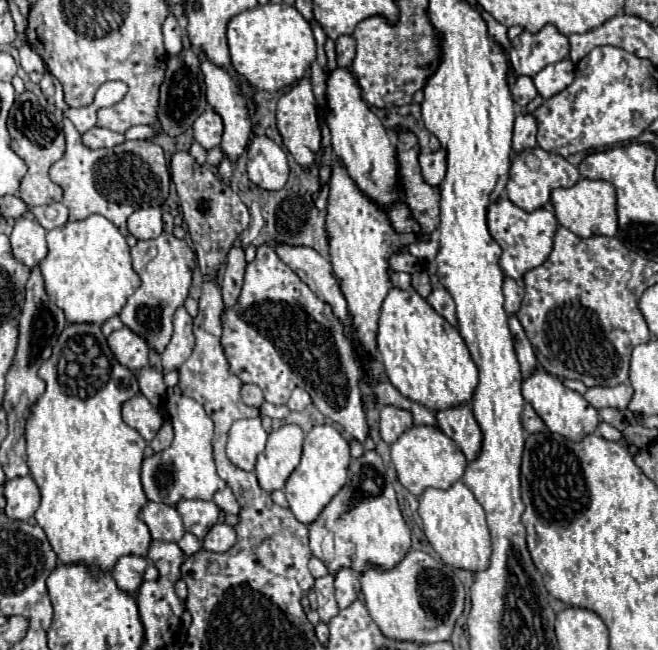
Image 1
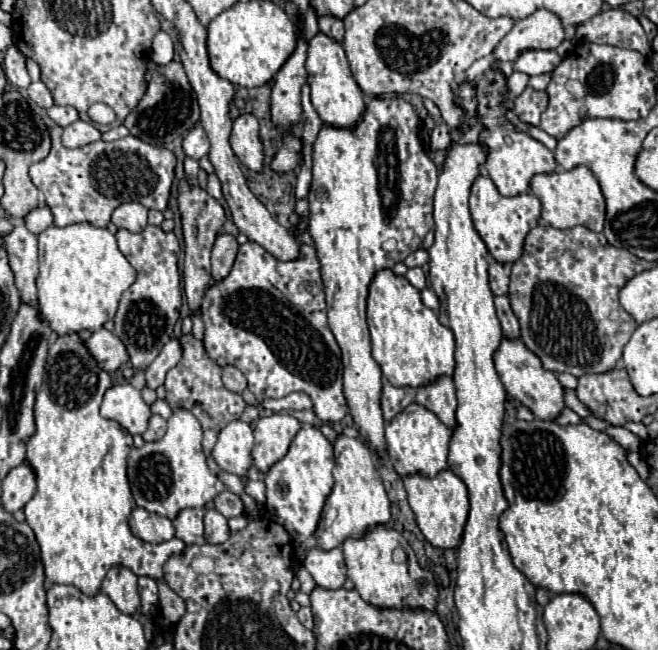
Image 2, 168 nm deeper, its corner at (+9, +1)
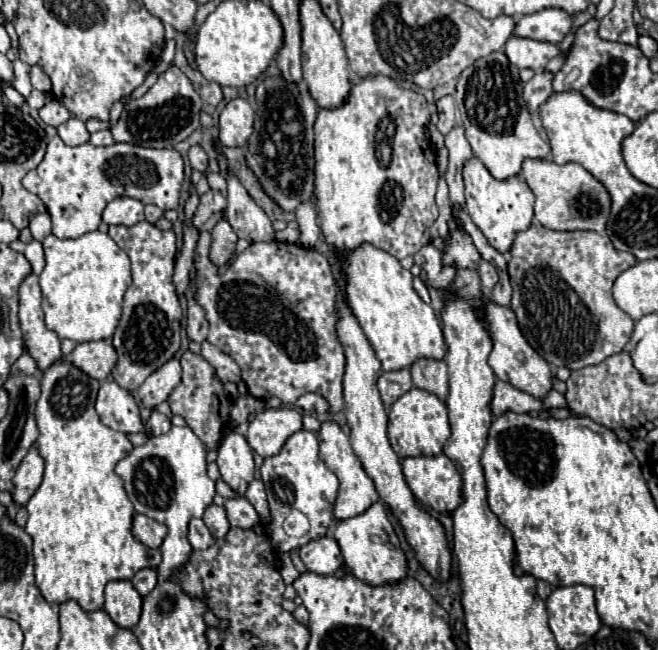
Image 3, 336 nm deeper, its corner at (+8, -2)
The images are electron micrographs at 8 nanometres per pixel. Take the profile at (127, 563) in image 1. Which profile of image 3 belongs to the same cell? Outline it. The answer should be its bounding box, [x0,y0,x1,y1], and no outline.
[105,580,143,628]

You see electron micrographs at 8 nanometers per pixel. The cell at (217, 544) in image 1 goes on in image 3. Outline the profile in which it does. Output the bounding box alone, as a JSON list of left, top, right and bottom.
[203,504,229,540]

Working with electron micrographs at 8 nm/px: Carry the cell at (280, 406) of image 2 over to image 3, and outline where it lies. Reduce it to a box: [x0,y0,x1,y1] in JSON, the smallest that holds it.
[297,394,329,414]

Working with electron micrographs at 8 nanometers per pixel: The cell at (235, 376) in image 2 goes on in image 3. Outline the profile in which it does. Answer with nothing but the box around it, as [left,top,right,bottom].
[201,340,241,384]

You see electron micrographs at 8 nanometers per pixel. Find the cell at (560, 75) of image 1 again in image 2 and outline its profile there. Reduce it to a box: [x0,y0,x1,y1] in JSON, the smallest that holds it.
[512,49,560,75]

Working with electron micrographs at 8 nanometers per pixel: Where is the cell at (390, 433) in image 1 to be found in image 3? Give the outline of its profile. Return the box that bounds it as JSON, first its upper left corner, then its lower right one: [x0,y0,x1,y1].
[377,370,413,410]

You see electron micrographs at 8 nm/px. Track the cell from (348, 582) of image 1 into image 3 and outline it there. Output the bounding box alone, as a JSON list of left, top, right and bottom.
[299,536,343,576]

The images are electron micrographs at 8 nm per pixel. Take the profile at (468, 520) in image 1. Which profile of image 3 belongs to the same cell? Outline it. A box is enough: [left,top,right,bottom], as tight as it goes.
[401,456,463,516]

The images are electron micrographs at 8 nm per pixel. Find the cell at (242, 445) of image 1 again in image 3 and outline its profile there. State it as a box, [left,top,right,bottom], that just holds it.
[217,430,255,494]

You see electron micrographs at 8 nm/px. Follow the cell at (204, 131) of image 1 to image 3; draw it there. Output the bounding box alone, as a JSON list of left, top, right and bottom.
[189,144,207,172]

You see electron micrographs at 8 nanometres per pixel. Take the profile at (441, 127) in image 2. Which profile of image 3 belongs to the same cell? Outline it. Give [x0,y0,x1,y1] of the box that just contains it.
[437,96,455,136]

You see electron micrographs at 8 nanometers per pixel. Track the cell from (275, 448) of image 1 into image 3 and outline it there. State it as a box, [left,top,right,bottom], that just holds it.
[247,408,301,458]

